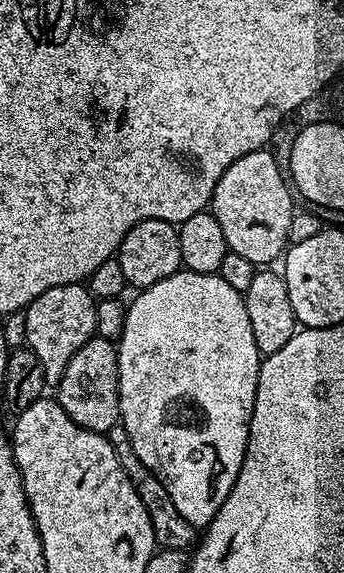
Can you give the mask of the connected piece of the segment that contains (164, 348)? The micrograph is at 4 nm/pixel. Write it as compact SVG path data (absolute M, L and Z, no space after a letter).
M179 270L168 278L156 282L152 286L141 289L134 301L129 301L126 310L124 330L116 341L118 349L118 385L120 386L120 422L128 430L132 450L136 450L136 458L152 470L154 477L161 482L168 498L172 498L176 510L192 522L195 530L205 529L207 524L216 518L220 506L224 506L224 498L232 490L236 478L240 474L240 466L244 462L246 443L250 437L250 419L254 413L254 399L258 389L258 365L260 353L256 346L256 338L252 338L252 322L248 322L248 310L243 293L232 290L228 282L217 274L200 274Z

